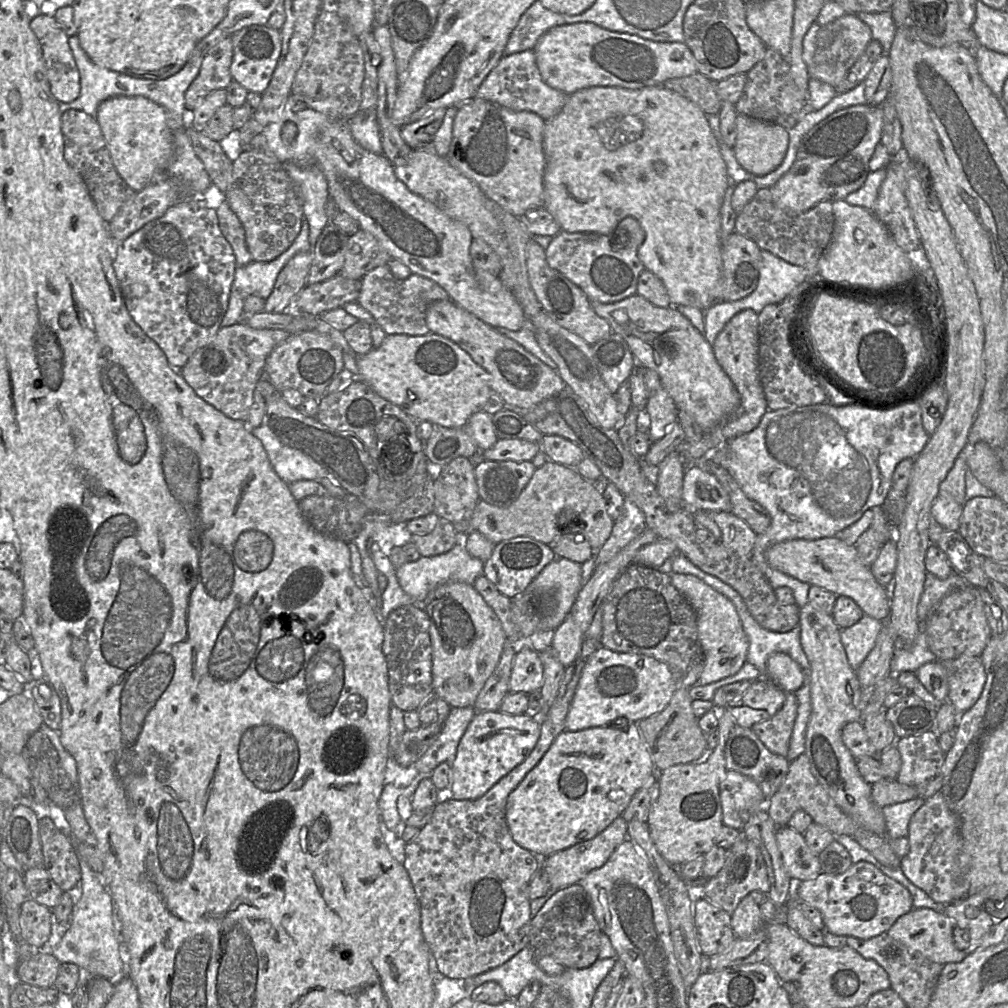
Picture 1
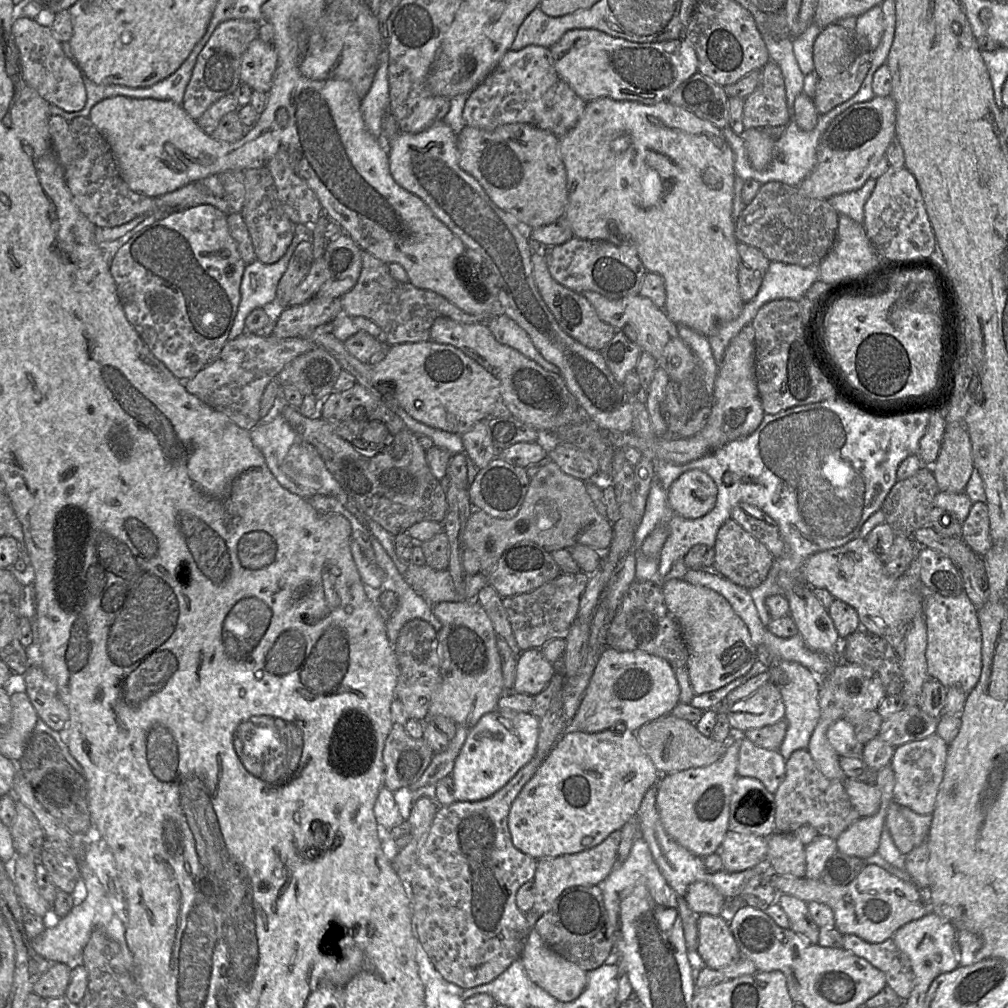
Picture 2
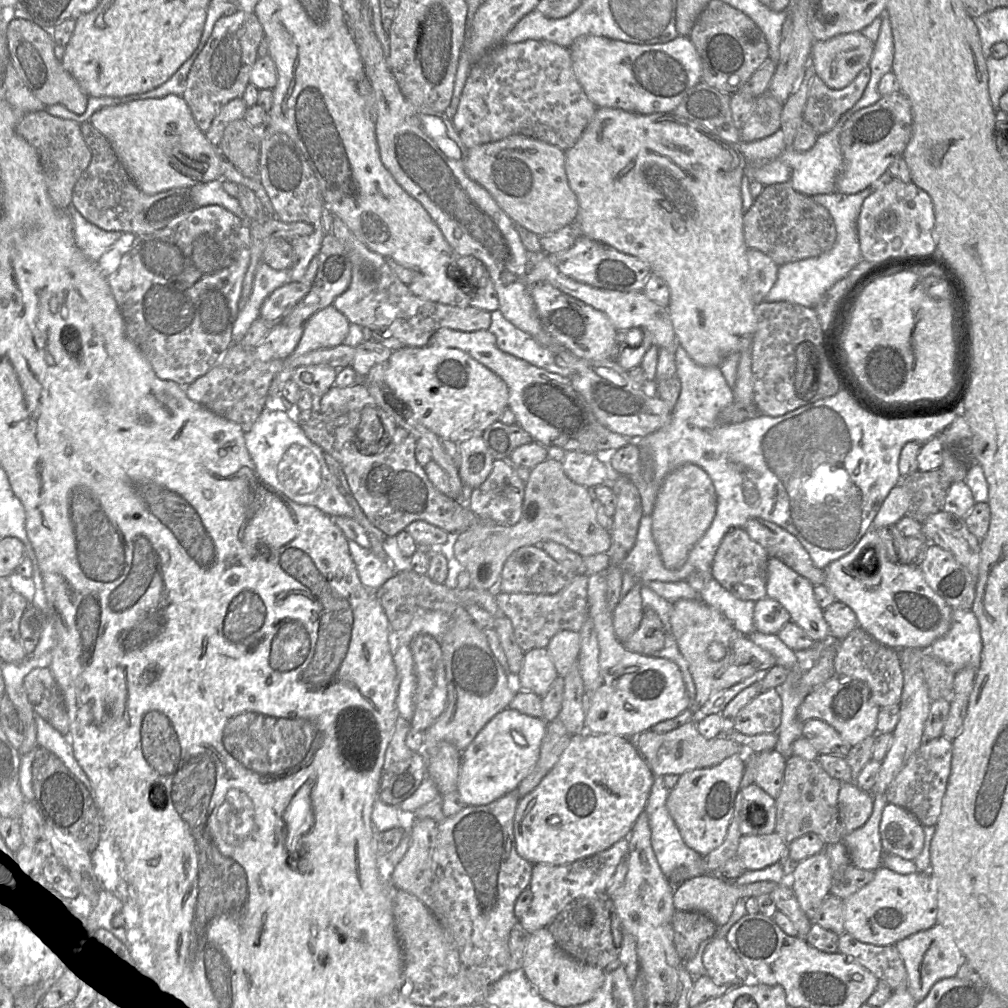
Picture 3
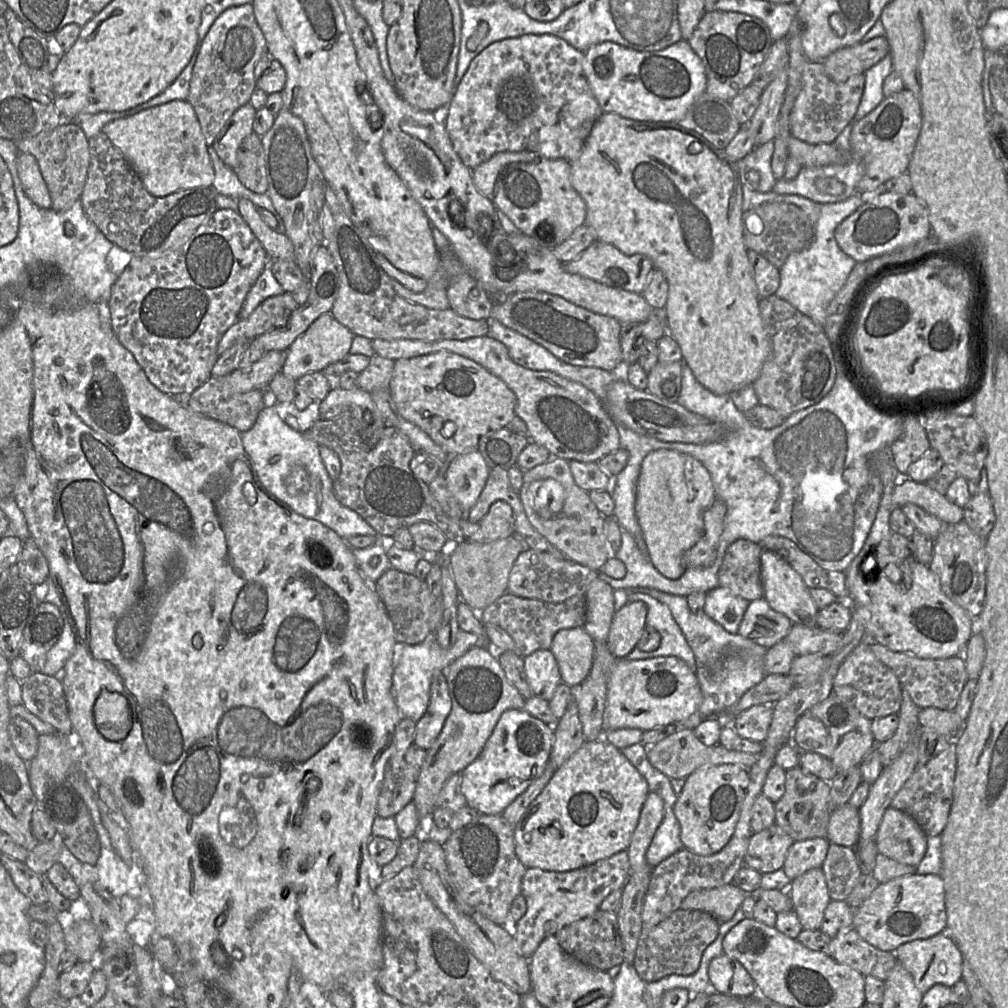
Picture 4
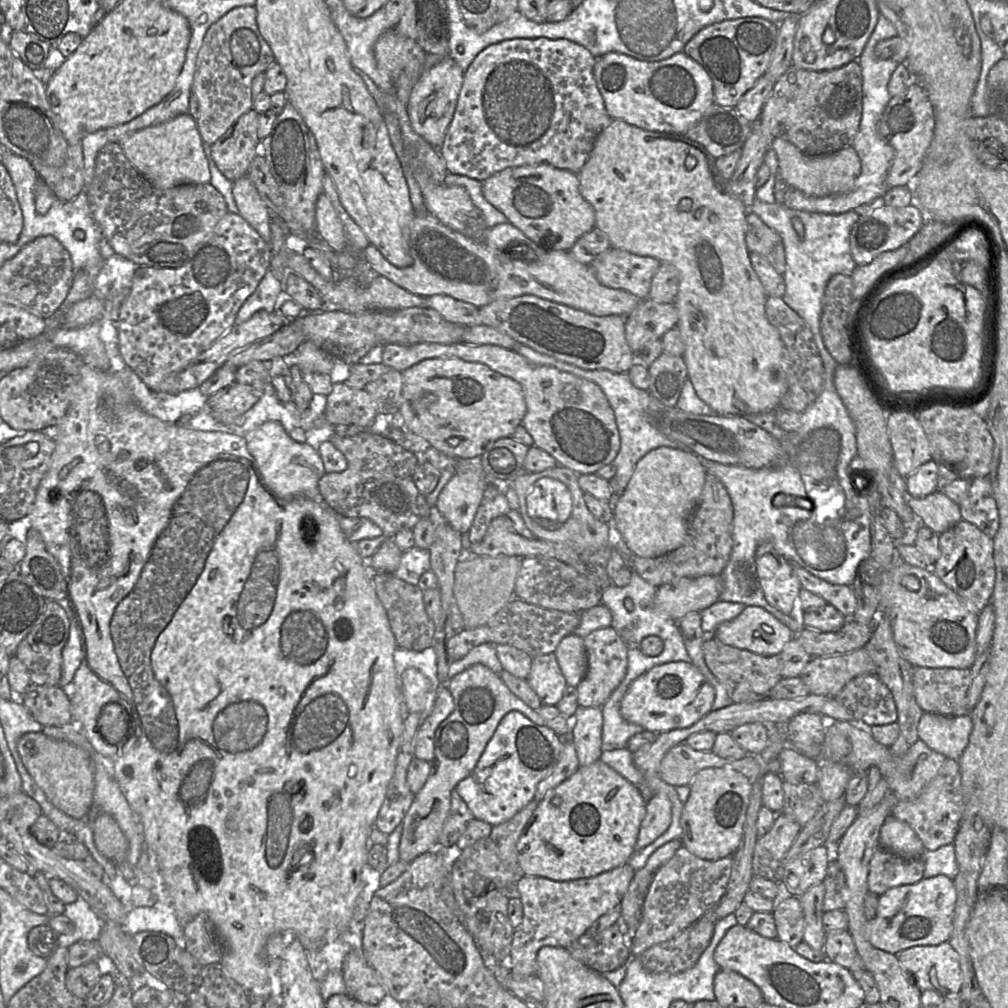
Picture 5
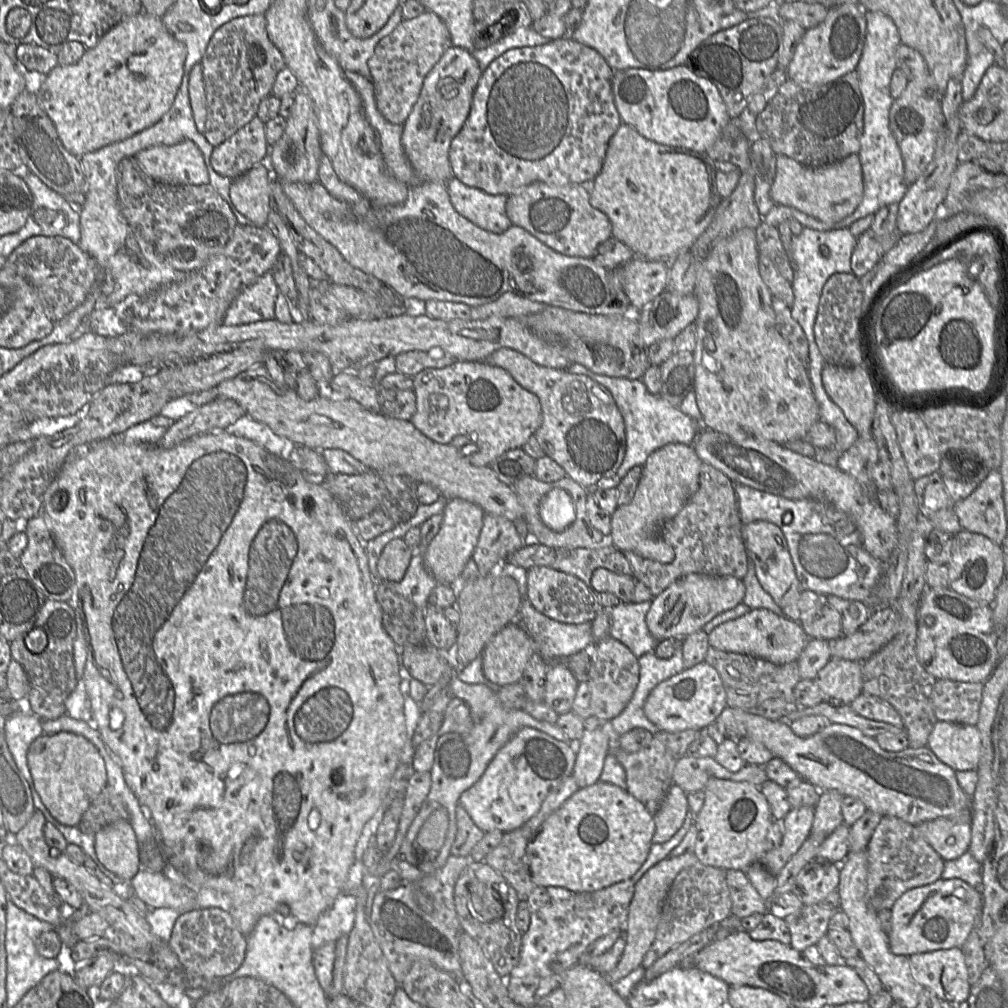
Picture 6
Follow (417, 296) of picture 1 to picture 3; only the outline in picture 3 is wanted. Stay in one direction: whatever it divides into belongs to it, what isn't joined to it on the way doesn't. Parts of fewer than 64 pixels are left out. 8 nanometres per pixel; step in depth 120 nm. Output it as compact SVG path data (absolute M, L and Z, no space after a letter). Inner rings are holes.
M333 215L331 233L344 248L351 264L351 281L348 288L335 298L332 306L341 312L349 323L361 327L381 327L387 335L400 340L404 346L423 347L440 328L464 332L487 330L491 312L469 307L456 307L419 298L412 294L388 266L386 259L359 241L346 224Z

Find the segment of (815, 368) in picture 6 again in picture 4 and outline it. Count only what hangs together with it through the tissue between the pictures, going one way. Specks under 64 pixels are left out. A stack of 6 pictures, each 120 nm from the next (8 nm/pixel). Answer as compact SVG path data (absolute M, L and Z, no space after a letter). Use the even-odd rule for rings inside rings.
M747 182L743 185L743 212L759 207L764 203L785 202L801 208L813 224L815 237L809 247L791 253L780 271L780 285L775 296L786 300L802 314L809 317L815 324L823 327L830 302L846 282L856 261L845 254L835 239L838 225L853 214L862 204L860 193L835 203L818 203L799 195L784 195L775 192L759 192Z

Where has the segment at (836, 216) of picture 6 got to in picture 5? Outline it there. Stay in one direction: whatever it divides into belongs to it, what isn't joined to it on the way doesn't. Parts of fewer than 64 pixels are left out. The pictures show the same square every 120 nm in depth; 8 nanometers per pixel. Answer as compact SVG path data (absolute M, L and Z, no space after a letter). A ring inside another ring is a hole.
M778 137L772 140L770 148L776 152L779 174L786 184L808 196L825 197L845 193L852 189L861 172L860 158L852 146L829 154L811 156Z

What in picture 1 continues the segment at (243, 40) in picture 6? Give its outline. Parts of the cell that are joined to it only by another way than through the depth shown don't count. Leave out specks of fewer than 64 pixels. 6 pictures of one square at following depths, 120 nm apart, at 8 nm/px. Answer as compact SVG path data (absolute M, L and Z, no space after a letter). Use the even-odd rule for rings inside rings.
M227 37L218 42L205 55L198 75L194 78L185 92L185 108L187 111L187 119L188 113L191 113L197 106L199 106L210 92L218 89L225 89L233 81L230 73L232 57L233 45L231 37Z

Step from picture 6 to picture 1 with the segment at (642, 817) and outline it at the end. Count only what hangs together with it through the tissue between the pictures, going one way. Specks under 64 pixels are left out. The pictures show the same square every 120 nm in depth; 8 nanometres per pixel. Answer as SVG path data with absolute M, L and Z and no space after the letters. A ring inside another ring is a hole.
M628 720L627 730L619 730L616 727L593 727L581 731L563 731L555 739L549 750L540 762L524 777L520 784L511 792L506 804L506 821L514 842L520 847L530 851L535 856L542 858L570 848L578 843L588 841L604 831L616 818L622 816L627 809L634 794L647 785L653 777L656 769L651 755L643 742L637 723Z

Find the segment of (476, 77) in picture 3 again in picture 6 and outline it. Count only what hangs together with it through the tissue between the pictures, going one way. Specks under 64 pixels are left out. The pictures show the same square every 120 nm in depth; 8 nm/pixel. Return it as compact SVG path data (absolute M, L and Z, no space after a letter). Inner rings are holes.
M570 37L558 38L540 46L507 50L482 71L473 94L469 115L461 130L451 141L449 162L453 177L466 186L480 189L491 195L510 195L534 182L563 186L568 184L586 184L586 182L593 180L602 169L610 139L622 123L612 93L613 72L613 69L596 50Z

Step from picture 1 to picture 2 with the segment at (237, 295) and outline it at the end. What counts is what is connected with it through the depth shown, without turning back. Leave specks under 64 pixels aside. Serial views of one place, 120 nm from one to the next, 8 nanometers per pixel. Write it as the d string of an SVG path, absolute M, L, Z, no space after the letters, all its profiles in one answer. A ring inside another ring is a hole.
M295 233L285 254L273 264L265 264L255 259L246 264L240 284L240 302L229 332L229 339L235 339L245 332L245 320L256 308L273 304L278 283L287 269L290 257L297 245L310 239L307 233Z

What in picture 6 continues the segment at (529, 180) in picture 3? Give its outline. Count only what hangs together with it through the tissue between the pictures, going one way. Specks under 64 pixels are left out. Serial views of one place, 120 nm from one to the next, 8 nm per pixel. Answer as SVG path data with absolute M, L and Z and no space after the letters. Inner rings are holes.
M534 182L507 196L506 214L512 225L525 229L549 248L566 256L593 258L598 247L612 237L610 219L591 205L590 193L585 184L554 186L543 182Z

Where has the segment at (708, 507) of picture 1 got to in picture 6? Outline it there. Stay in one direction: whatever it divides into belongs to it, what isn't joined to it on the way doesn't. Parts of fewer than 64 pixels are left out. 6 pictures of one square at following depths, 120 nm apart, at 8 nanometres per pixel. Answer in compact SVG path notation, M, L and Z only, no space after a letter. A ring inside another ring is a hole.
M667 444L651 453L642 466L641 478L633 499L627 505L617 506L611 515L611 534L605 538L612 540L614 546L621 551L632 551L663 564L671 563L675 553L660 536L660 530L697 491L701 464L702 461L692 445Z

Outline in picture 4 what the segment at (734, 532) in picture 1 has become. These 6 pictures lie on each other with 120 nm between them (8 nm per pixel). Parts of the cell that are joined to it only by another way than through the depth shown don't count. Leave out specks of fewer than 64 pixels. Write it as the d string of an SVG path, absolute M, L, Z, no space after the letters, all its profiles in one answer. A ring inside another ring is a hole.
M738 539L726 550L718 571L720 587L752 602L764 598L761 579L762 547L746 539Z

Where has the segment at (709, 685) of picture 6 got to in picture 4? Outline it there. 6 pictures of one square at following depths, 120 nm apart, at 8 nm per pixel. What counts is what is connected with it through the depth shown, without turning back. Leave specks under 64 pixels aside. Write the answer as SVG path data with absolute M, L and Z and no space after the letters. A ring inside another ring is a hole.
M677 657L617 659L607 680L602 730L607 732L629 728L648 731L682 722L698 714L702 701L703 695L696 673Z

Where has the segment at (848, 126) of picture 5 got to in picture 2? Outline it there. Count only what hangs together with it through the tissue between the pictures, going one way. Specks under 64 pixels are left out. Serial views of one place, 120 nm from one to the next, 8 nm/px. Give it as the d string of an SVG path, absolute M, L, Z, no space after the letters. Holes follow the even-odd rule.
M872 52L859 53L848 70L834 79L819 79L812 99L819 115L852 98L863 84L872 62Z

